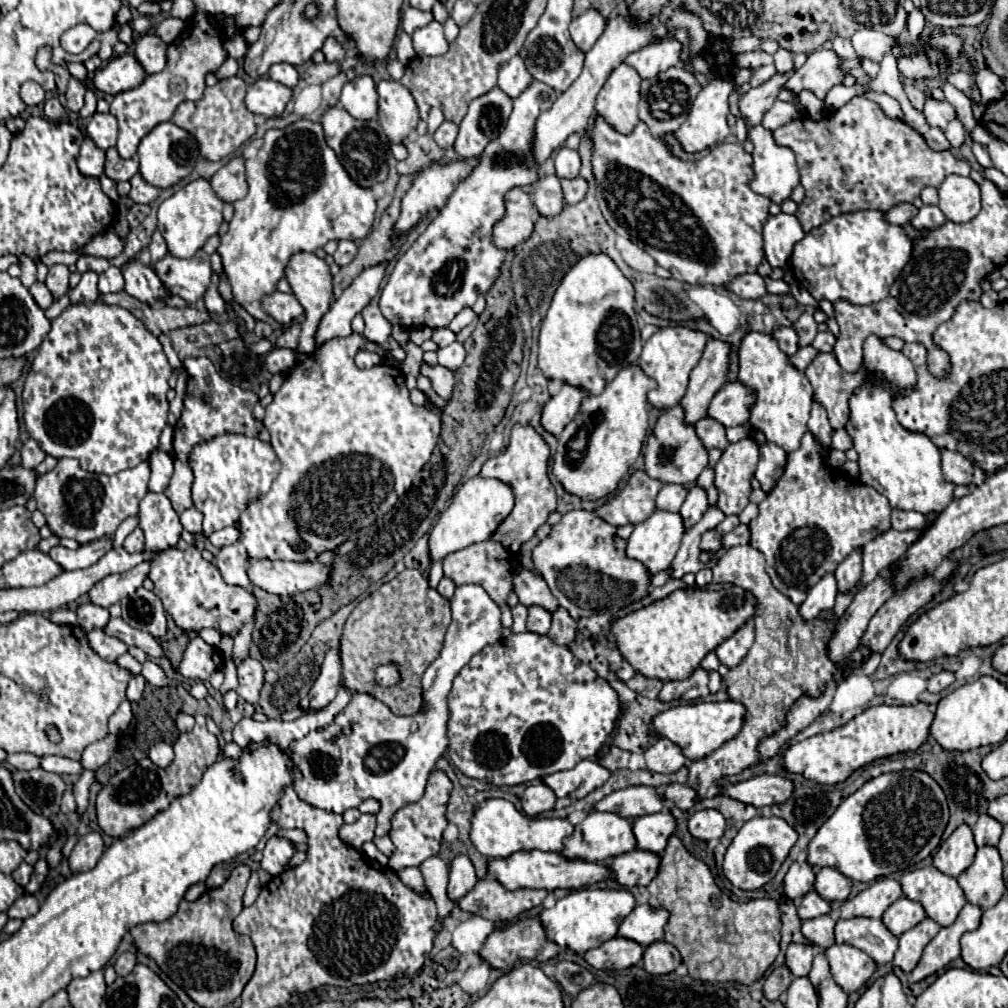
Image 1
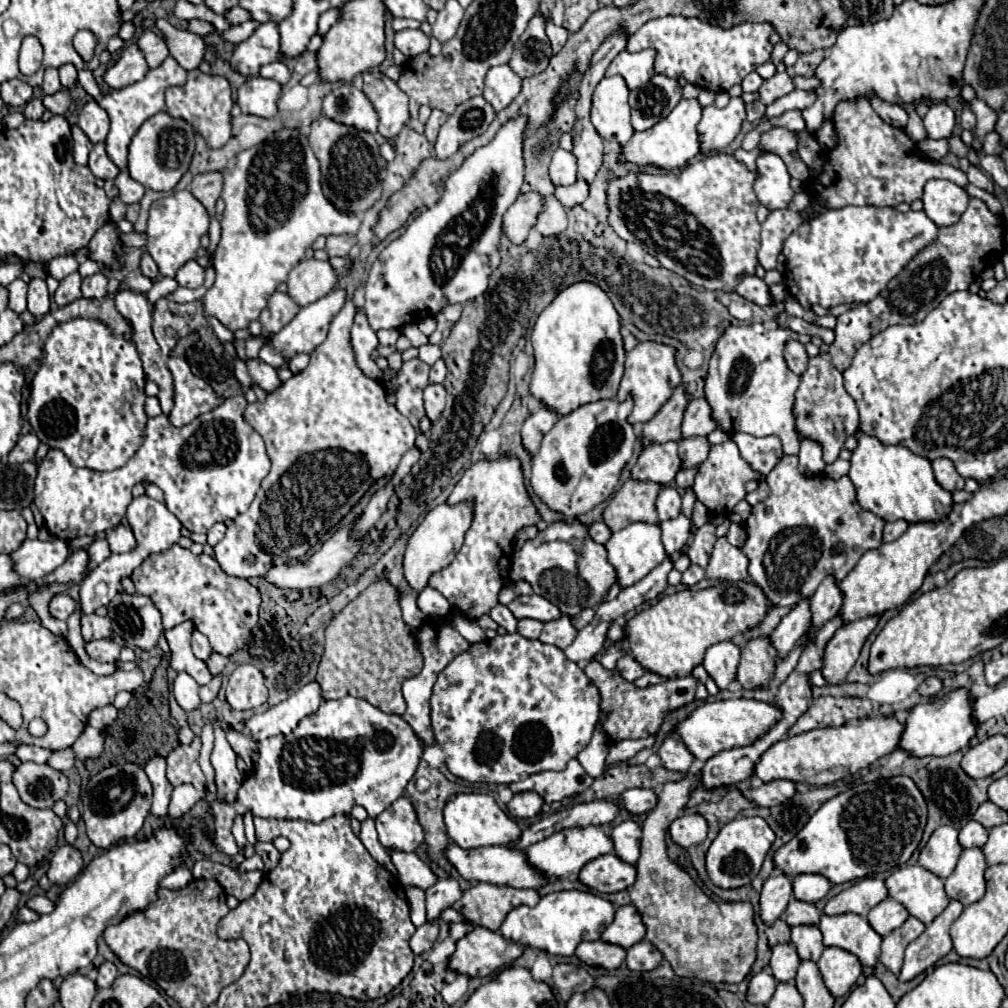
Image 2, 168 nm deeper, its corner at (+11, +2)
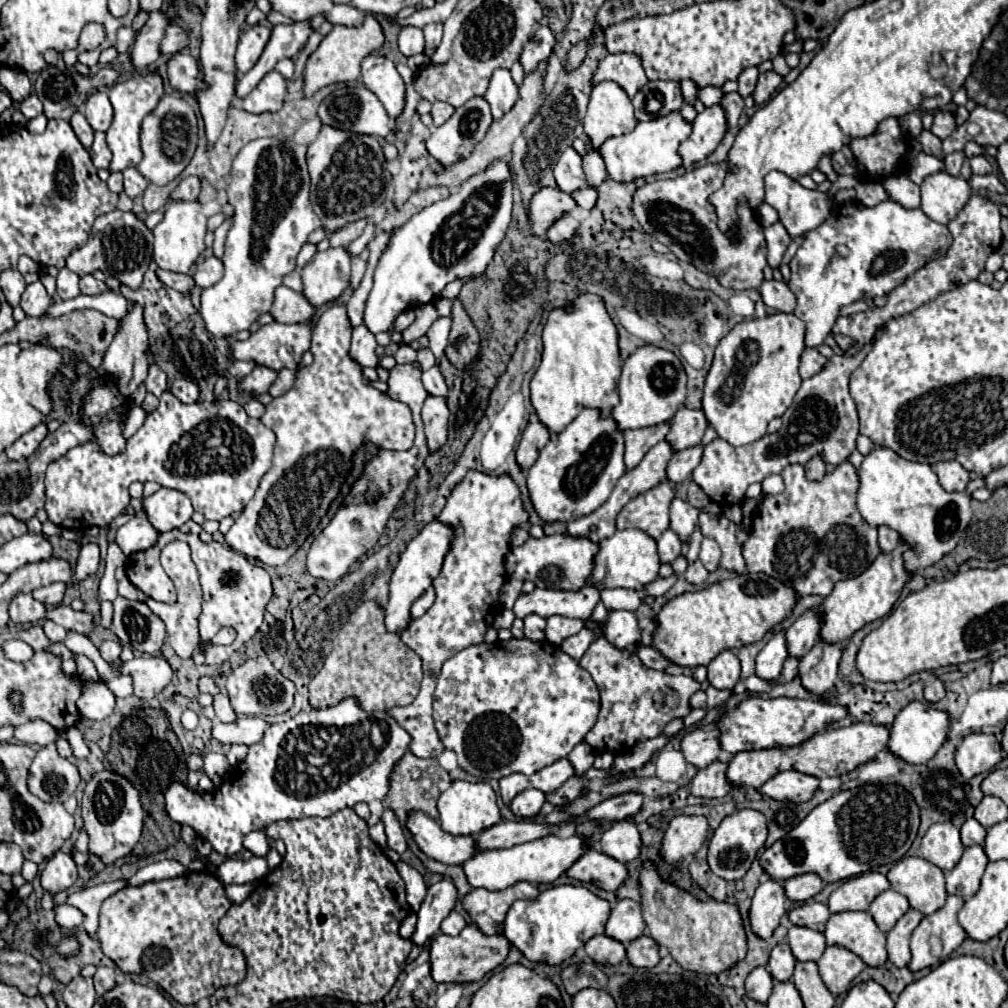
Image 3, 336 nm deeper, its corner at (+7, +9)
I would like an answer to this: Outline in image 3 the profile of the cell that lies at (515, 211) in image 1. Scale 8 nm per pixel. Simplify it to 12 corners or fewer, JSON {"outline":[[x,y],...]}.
{"outline":[[541,188],[529,206],[535,236],[577,202],[559,188]]}

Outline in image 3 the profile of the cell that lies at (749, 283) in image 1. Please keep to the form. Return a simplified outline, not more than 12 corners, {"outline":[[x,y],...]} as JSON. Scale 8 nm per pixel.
{"outline":[[765,280],[763,302],[779,312],[795,310],[795,294],[785,282]]}

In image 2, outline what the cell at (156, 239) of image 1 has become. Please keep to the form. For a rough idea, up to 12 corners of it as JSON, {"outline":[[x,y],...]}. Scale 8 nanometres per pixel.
{"outline":[[149,253],[141,257],[141,273],[153,281],[161,279]]}

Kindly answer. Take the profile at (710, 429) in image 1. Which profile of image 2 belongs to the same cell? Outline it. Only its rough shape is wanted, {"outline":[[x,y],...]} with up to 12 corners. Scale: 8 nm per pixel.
{"outline":[[707,437],[679,441],[683,467],[697,467],[709,455]]}

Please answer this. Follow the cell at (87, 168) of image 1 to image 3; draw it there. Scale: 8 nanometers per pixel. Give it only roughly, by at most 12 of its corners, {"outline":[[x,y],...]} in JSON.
{"outline":[[81,112],[69,120],[85,148],[93,142],[93,128]]}

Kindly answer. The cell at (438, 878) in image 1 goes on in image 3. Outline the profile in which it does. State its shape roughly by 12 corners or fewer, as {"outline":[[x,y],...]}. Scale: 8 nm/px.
{"outline":[[475,924],[431,940],[435,982],[479,982],[509,954]]}

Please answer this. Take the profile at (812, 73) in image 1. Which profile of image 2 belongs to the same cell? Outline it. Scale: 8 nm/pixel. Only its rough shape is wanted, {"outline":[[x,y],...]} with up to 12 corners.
{"outline":[[789,71],[775,73],[761,85],[761,101],[771,101],[795,89]]}

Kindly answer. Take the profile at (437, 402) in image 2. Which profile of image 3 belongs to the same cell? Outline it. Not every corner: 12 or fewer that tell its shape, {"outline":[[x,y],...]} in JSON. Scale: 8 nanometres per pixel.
{"outline":[[445,398],[423,404],[429,454],[447,442],[449,408]]}

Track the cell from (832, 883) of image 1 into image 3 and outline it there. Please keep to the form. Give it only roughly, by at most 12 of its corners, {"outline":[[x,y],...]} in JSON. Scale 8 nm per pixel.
{"outline":[[801,874],[783,882],[791,902],[811,900],[821,890],[817,874]]}

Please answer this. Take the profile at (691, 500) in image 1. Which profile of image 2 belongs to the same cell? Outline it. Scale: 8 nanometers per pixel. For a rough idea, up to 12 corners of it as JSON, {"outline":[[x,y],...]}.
{"outline":[[683,511],[661,523],[669,555],[687,543],[691,521]]}

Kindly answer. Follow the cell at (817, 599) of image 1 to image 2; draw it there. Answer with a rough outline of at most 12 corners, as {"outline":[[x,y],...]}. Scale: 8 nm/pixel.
{"outline":[[803,597],[771,633],[779,659],[809,629],[809,597]]}

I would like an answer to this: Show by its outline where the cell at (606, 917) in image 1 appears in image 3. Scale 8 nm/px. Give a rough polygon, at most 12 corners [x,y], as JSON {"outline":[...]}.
{"outline":[[551,886],[509,908],[503,936],[557,966],[603,934],[609,902]]}

